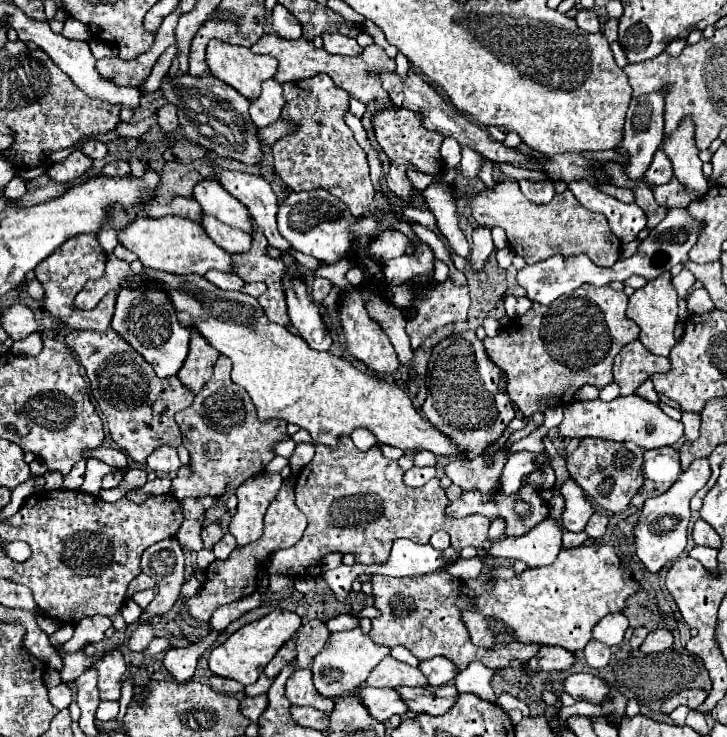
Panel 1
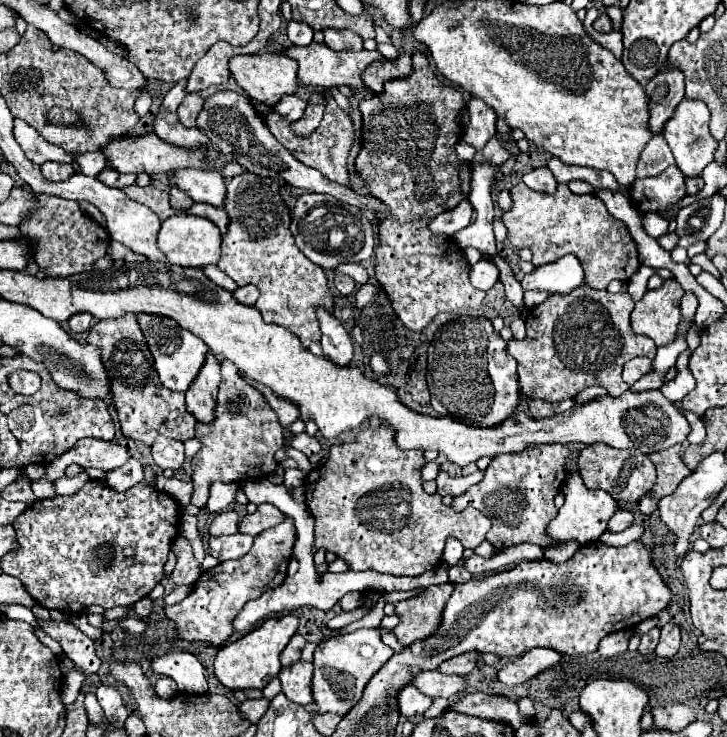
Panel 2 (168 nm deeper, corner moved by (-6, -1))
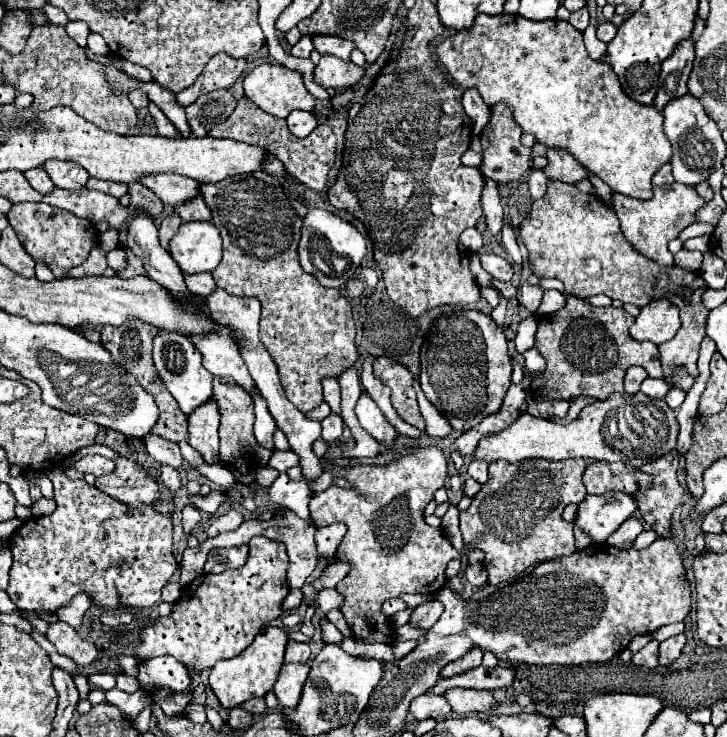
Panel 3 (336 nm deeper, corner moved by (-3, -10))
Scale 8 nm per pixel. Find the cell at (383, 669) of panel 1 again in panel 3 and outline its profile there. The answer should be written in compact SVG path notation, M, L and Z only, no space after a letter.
M447 690L443 698L447 698L451 710L457 714L487 712L497 702L489 690Z

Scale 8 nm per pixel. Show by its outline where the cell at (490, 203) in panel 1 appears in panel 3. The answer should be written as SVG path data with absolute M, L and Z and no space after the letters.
M559 180L549 182L545 198L533 202L531 212L521 222L519 240L529 250L531 272L539 278L561 280L565 284L565 294L577 298L605 294L635 306L645 306L653 298L667 298L677 304L681 328L671 342L658 346L665 380L671 386L669 376L677 364L683 364L691 374L697 374L695 362L699 358L699 344L705 338L705 318L709 312L701 304L701 296L707 290L705 280L677 266L661 268L657 262L643 258L643 254L635 254L619 230L615 212L607 204L593 194L583 194L571 184Z

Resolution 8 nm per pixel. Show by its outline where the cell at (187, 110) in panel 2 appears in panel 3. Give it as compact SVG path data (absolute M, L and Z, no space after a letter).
M215 90L185 108L187 122L191 126L191 136L207 136L209 130L227 120L235 108L235 98L229 90Z

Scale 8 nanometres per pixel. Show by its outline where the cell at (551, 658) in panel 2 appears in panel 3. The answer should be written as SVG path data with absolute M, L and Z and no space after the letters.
M477 666L475 670L469 670L465 674L447 678L447 680L437 680L433 686L435 694L443 694L449 688L477 688L477 690L497 690L497 688L509 688L515 680L515 668L509 666L495 666L495 668L485 668Z

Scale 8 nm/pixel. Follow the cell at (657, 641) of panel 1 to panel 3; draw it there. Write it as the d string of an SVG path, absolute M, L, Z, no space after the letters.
M677 634L677 636L671 636L671 638L663 640L663 642L659 644L659 664L667 666L667 664L671 664L673 660L677 660L679 654L681 654L681 648L683 648L683 644L685 644L685 640L687 640L685 634Z

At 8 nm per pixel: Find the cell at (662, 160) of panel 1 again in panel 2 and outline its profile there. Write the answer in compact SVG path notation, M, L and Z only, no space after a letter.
M676 165L664 169L656 177L636 179L630 187L630 201L640 213L658 213L666 215L676 203L680 203L686 193L684 175Z

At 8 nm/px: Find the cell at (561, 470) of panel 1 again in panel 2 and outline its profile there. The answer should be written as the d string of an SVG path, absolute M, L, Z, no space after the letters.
M586 285L564 293L552 295L542 305L534 307L526 315L526 339L524 341L508 341L508 353L518 361L518 377L520 387L530 399L546 399L546 401L562 401L572 399L576 393L590 385L602 385L610 395L622 395L626 391L626 383L622 381L622 367L626 361L634 357L650 357L656 355L656 343L638 335L630 327L630 313L634 309L634 301L628 293L608 293L596 291Z

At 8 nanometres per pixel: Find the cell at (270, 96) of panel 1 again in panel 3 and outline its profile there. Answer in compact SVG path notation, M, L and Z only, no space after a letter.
M291 112L287 116L287 126L291 130L291 134L295 134L297 138L305 138L311 134L311 130L317 126L317 118L313 112Z

